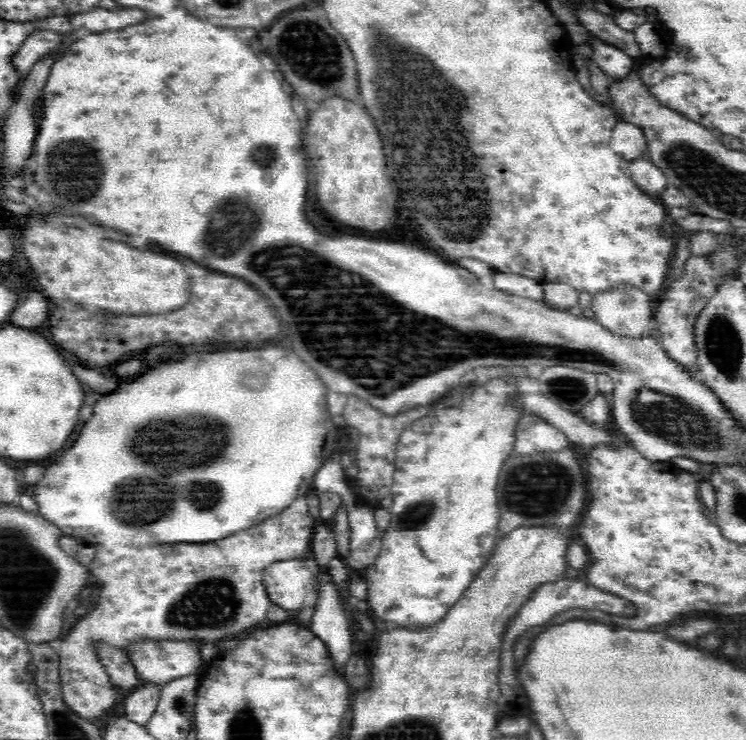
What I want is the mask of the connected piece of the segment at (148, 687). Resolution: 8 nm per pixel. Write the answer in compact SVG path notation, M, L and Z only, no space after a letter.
M139 680L124 698L124 712L137 723L144 723L157 707L163 683Z

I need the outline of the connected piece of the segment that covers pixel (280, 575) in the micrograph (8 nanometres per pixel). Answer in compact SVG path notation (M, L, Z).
M306 557L300 559L283 560L271 564L263 572L264 588L269 593L269 598L274 605L286 608L287 611L295 614L304 606L304 599L310 592L315 590L314 569Z

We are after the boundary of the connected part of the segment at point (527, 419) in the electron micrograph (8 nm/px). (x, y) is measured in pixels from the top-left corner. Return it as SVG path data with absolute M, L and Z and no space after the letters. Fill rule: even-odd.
M528 413L518 422L515 454L534 454L538 450L560 450L569 445L569 438L556 425L536 414Z

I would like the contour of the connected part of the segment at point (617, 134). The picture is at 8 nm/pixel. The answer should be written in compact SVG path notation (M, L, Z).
M620 123L611 130L609 147L616 158L620 157L624 162L634 162L638 158L647 158L646 141L642 132L636 126Z

